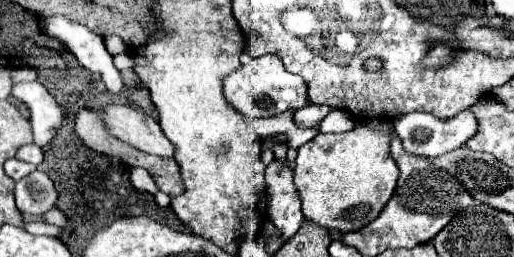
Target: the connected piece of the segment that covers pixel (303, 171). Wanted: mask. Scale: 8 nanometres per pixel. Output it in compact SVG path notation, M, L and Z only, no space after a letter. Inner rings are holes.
M366 125L346 133L318 133L298 149L292 171L304 217L340 233L362 229L374 221L388 197L392 197L398 181L396 161L390 155L390 137Z

